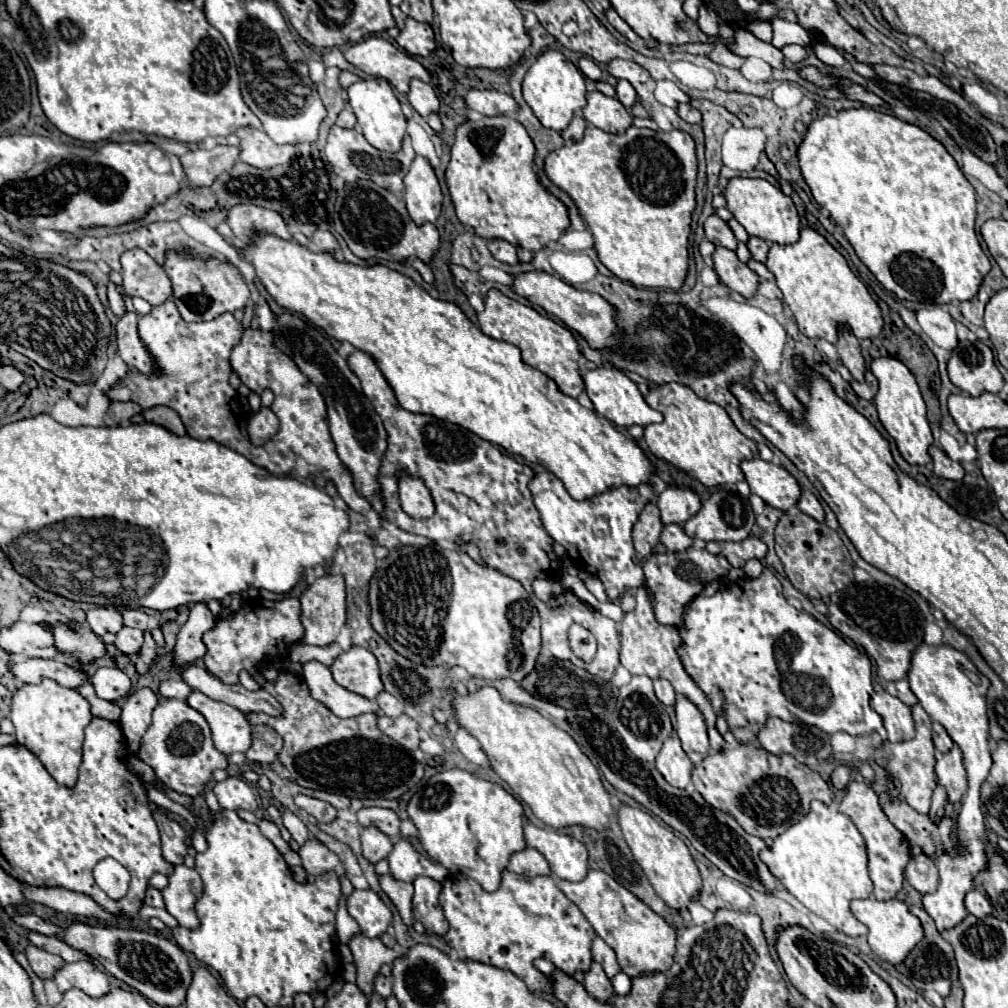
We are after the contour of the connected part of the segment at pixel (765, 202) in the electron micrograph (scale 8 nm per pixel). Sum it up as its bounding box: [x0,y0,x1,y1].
[724,178,800,244]

